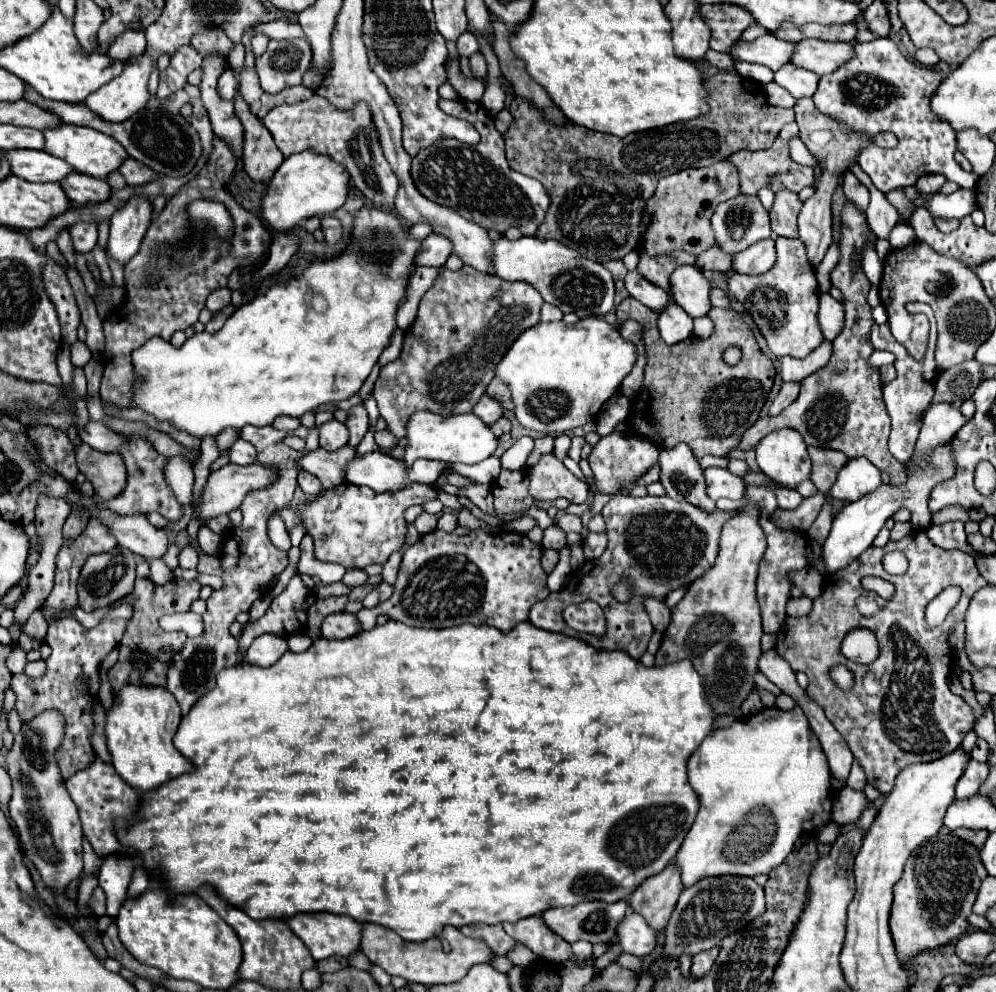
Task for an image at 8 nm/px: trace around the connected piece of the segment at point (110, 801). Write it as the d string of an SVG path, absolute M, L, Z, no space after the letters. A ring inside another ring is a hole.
M99 756L83 770L75 772L69 780L65 780L65 786L79 810L81 816L81 824L83 824L83 832L89 838L93 850L97 852L97 856L105 858L117 852L123 852L123 846L119 844L115 832L113 832L113 822L117 818L125 818L129 820L139 804L139 794L115 772L113 764L103 762Z

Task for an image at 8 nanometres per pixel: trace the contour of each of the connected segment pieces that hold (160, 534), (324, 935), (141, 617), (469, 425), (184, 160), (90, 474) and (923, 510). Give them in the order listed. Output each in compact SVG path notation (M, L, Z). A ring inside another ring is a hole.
M105 510L101 512L101 520L115 534L119 546L131 550L133 554L139 554L145 560L163 558L169 548L167 532L151 526L145 514L117 516Z
M329 912L299 914L287 920L291 930L305 942L315 960L329 956L349 958L361 950L361 928L363 924L349 916L335 916Z
M137 578L131 594L121 598L121 602L133 604L133 618L129 620L127 632L119 644L119 660L109 670L109 684L113 692L119 692L125 684L147 684L147 686L165 686L165 672L169 668L171 658L181 650L183 636L179 632L165 632L159 626L159 618L163 614L175 614L179 610L189 610L191 602L199 598L201 584L197 580L181 580L173 578L171 582L159 586L149 578Z
M415 412L407 422L407 440L409 446L405 448L405 464L411 468L411 464L417 458L427 460L443 460L453 464L475 464L485 460L487 456L493 456L497 450L497 438L493 436L491 428L479 420L475 414L459 414L443 418L433 412Z
M27 86L25 98L51 110L53 114L57 114L65 124L75 124L75 126L87 126L93 130L99 130L107 136L113 136L131 158L139 160L141 164L149 166L151 170L165 174L165 176L173 176L173 178L181 178L185 174L189 174L193 170L193 166L197 164L197 160L201 158L201 140L199 134L195 132L195 128L191 128L191 124L181 116L181 114L171 114L163 108L145 108L141 112L137 112L135 116L131 116L129 120L121 122L121 124L111 124L105 120L99 120L99 116L95 116L89 108L85 108L85 104L55 104L51 100L43 100L35 90L31 90Z
M81 444L75 450L75 456L79 472L87 476L101 500L111 500L125 488L127 470L119 454L105 454Z
M947 442L935 448L935 452L931 452L931 464L927 464L927 468L915 468L915 472L909 472L905 484L899 484L899 486L881 484L875 492L869 492L861 500L843 506L843 510L835 516L831 534L823 546L823 560L825 560L827 572L839 572L841 568L849 566L855 558L859 558L873 544L873 538L879 534L885 522L899 508L907 508L911 512L913 526L925 530L931 524L931 514L927 510L929 494L935 488L935 484L941 484L951 476L955 476L955 458L951 458L951 442Z

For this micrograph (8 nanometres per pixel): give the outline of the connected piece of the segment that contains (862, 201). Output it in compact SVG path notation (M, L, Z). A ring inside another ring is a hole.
M853 172L845 174L845 182L843 182L843 190L849 202L853 202L859 210L865 212L869 204L869 190L853 176Z

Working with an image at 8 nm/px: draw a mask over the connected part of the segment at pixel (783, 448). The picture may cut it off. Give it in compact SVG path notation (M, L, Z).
M781 428L767 434L755 446L755 452L761 472L783 486L795 488L811 474L807 446L799 432L791 428Z

